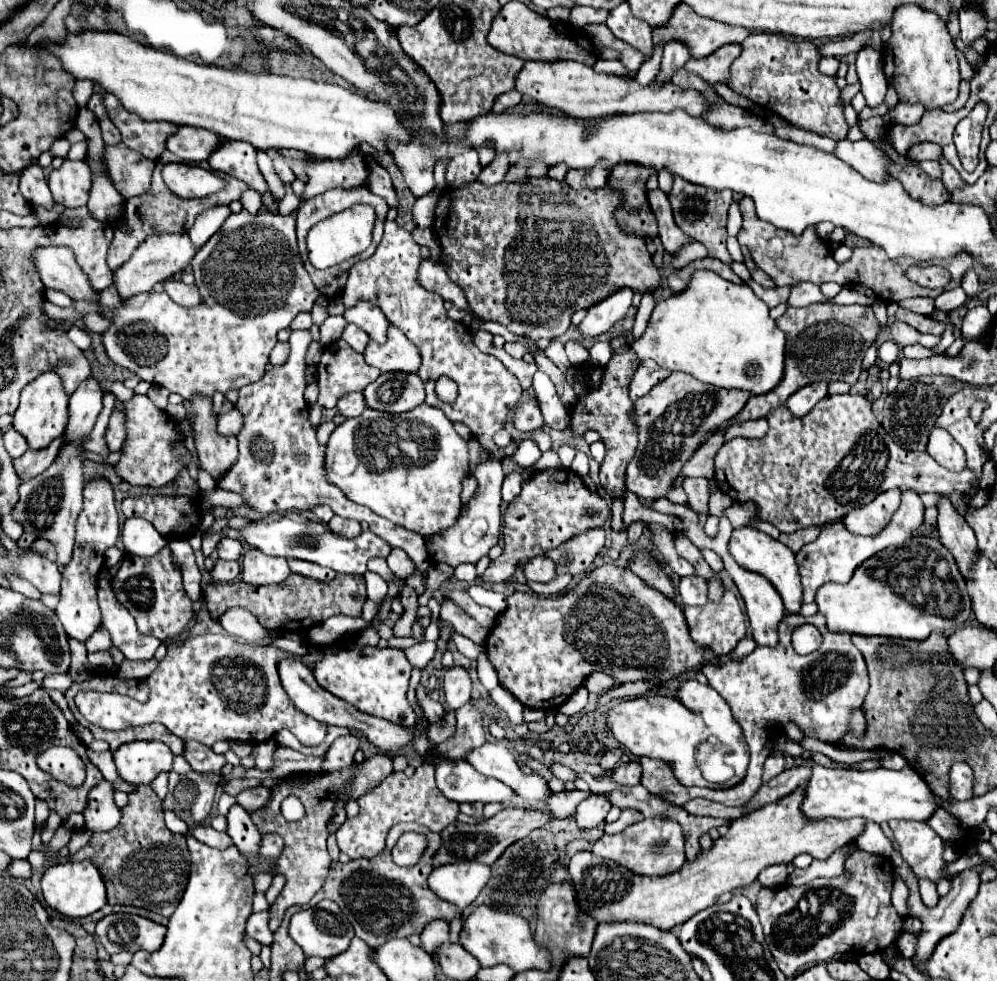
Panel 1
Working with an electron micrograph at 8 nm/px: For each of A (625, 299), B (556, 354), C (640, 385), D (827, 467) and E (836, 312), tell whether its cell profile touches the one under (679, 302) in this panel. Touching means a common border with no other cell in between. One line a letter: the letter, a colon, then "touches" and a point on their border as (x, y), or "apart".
A: apart
B: apart
C: touches (657, 364)
D: apart
E: touches (784, 361)

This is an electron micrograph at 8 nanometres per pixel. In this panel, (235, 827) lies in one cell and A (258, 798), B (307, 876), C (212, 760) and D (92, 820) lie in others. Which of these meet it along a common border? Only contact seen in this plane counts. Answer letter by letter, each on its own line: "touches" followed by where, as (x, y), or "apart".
A: touches (243, 807)
B: touches (255, 825)
C: apart
D: apart

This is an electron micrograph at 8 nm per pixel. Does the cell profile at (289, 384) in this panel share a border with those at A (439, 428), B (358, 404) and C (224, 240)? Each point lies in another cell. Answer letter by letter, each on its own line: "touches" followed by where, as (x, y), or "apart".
A: touches (364, 504)
B: apart
C: touches (257, 381)

